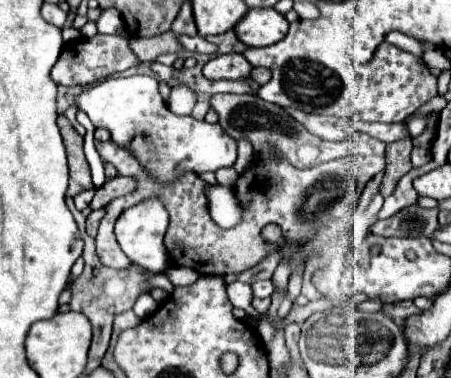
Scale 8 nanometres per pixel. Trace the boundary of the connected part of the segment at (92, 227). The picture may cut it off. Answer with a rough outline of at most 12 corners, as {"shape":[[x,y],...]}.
{"shape":[[104,208],[92,210],[86,220],[86,232],[94,238],[104,218]]}

